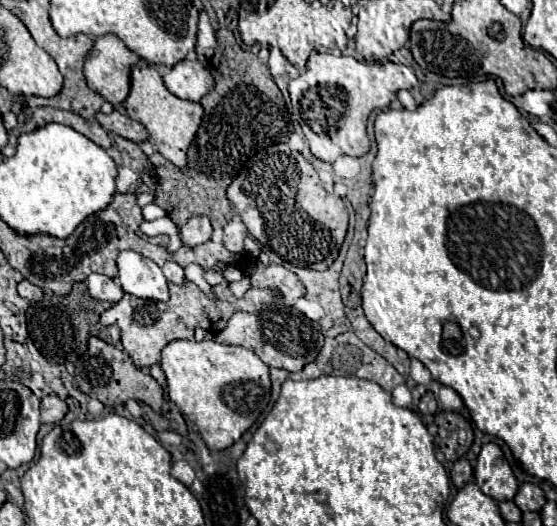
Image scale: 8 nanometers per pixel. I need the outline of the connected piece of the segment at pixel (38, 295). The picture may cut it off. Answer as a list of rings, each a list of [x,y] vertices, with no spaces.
[[[23,279],[23,281],[17,285],[17,291],[19,291],[21,297],[25,297],[25,299],[29,299],[29,301],[41,301],[41,299],[43,299],[43,291],[41,291],[37,285],[29,283],[27,279]]]

